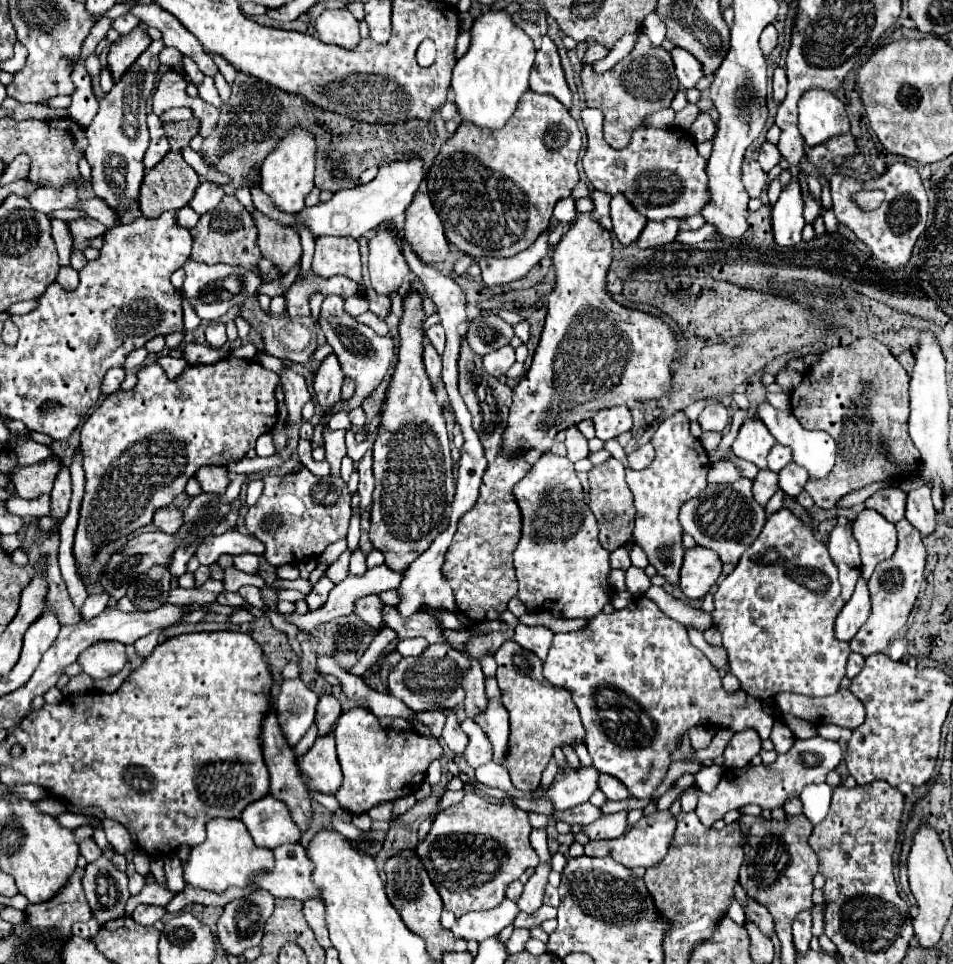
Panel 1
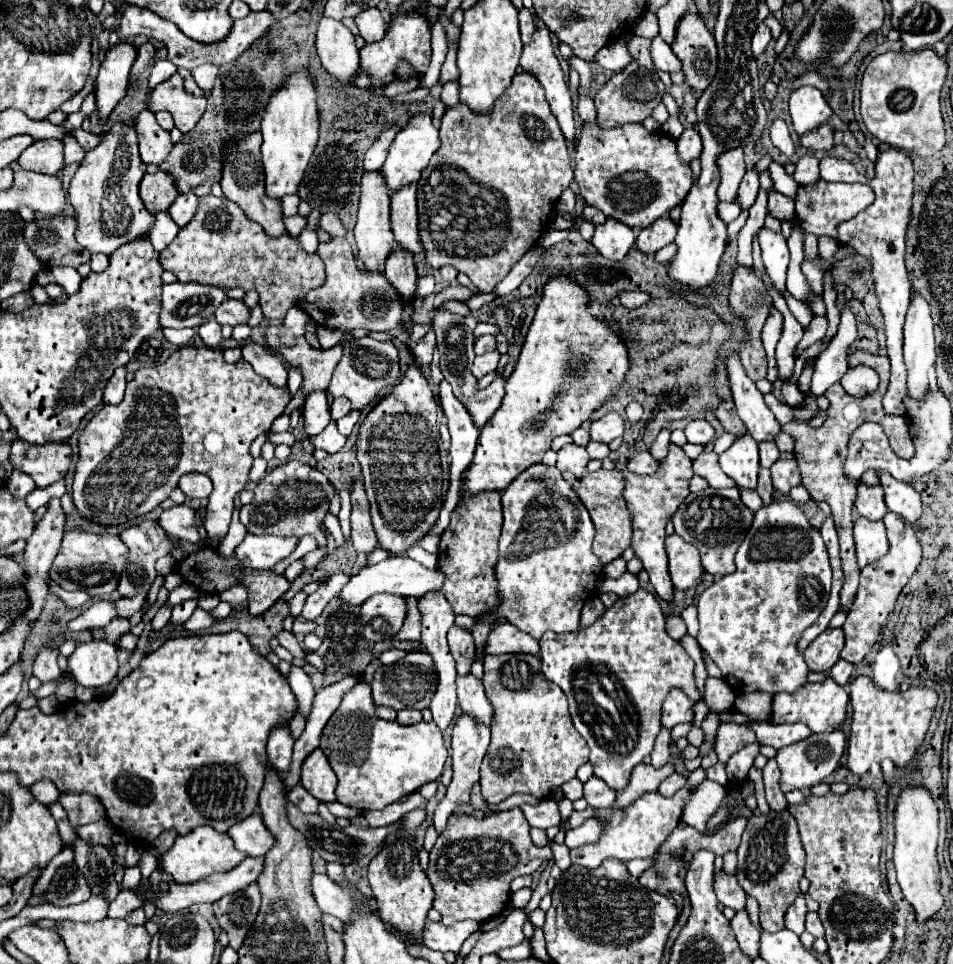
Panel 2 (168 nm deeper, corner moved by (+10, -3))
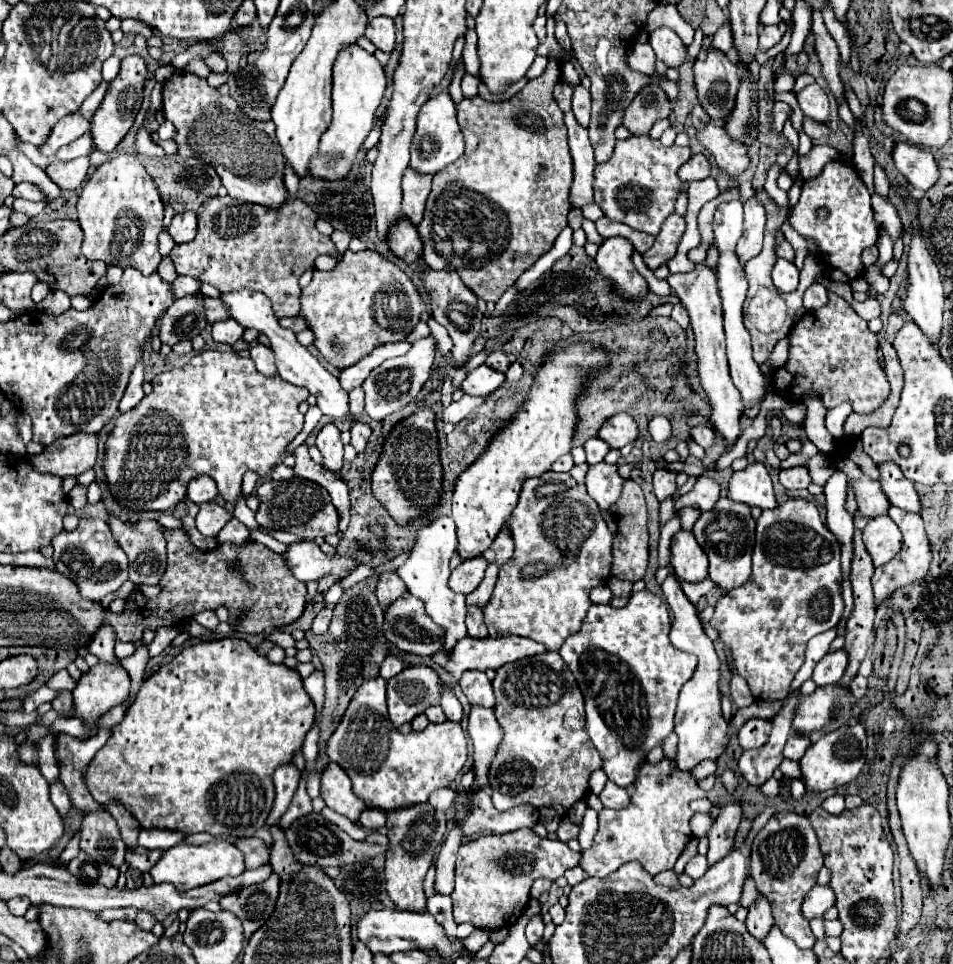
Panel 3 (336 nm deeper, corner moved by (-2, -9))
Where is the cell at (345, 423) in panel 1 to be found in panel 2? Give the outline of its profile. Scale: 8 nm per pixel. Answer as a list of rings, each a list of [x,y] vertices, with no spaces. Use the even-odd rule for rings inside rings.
[[[334,398],[334,402],[330,404],[332,420],[340,420],[348,410],[350,410],[350,402],[346,398]]]

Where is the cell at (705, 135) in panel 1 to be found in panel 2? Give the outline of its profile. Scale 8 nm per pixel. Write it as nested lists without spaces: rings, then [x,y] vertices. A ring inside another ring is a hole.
[[[686,128],[682,132],[682,136],[676,140],[676,144],[678,144],[678,154],[684,162],[698,158],[702,152],[702,138],[700,138],[698,130],[694,130],[694,128]]]

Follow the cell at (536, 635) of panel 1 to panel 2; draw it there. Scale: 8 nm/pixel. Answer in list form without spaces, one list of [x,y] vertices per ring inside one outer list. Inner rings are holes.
[[[502,624],[490,632],[486,654],[506,654],[506,652],[522,652],[538,656],[540,646],[536,638],[520,632],[516,626]]]

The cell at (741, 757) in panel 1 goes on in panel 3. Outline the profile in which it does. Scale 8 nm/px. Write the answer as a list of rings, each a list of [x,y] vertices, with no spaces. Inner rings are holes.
[[[752,718],[748,720],[742,728],[740,728],[740,734],[738,734],[738,740],[740,740],[740,746],[744,750],[750,750],[750,748],[760,748],[768,742],[768,730],[770,730],[770,722],[768,720],[760,720],[760,718]]]

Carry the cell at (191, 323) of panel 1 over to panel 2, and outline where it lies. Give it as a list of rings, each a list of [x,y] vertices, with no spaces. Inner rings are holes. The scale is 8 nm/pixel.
[[[166,328],[166,330],[164,330],[164,336],[166,336],[168,342],[172,342],[172,344],[176,344],[176,346],[186,346],[186,344],[192,340],[194,330],[188,330],[188,328],[184,328],[184,330]]]

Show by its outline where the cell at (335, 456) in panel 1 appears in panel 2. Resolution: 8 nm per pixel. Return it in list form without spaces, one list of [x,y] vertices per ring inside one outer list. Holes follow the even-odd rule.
[[[326,390],[312,392],[304,400],[304,431],[308,437],[318,435],[330,420],[330,408],[328,408],[328,396]]]

